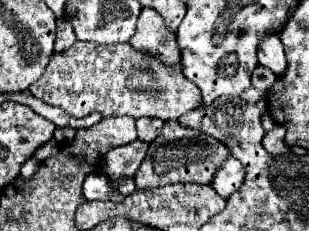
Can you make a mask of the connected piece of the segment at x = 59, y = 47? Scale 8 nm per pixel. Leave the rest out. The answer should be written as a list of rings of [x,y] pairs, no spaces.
[[[58,19],[56,25],[58,25],[58,31],[56,31],[54,51],[66,51],[68,47],[72,47],[76,43],[76,35],[72,31],[72,25],[66,19]]]

